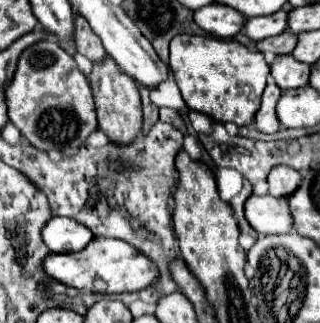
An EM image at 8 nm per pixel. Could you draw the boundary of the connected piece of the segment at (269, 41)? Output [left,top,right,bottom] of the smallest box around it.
[256,31,296,55]

